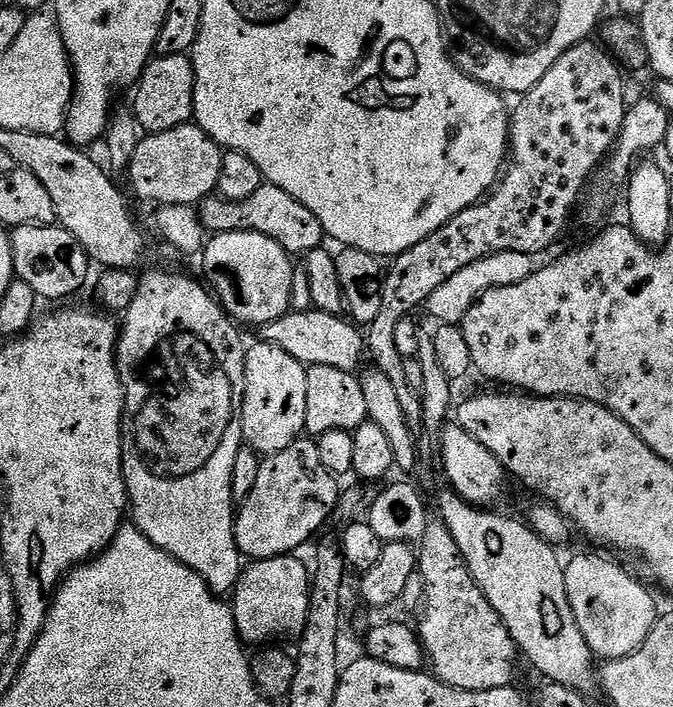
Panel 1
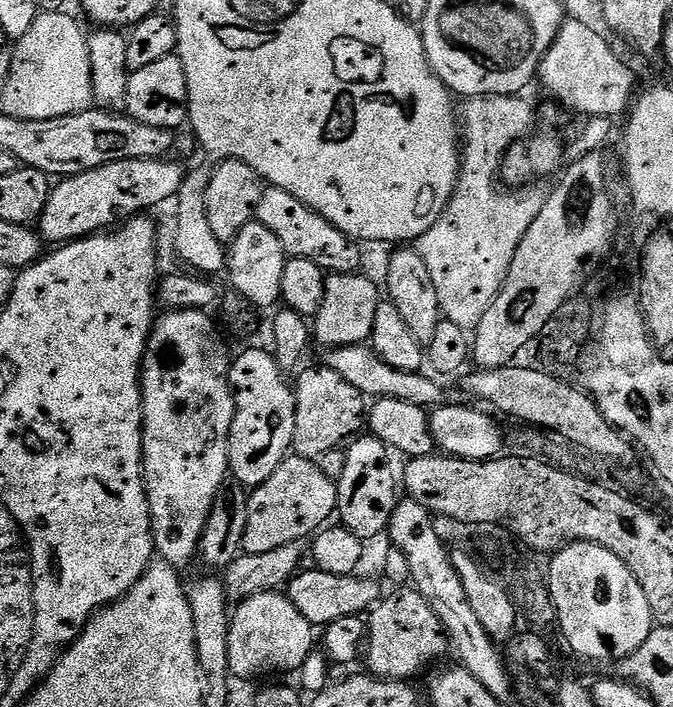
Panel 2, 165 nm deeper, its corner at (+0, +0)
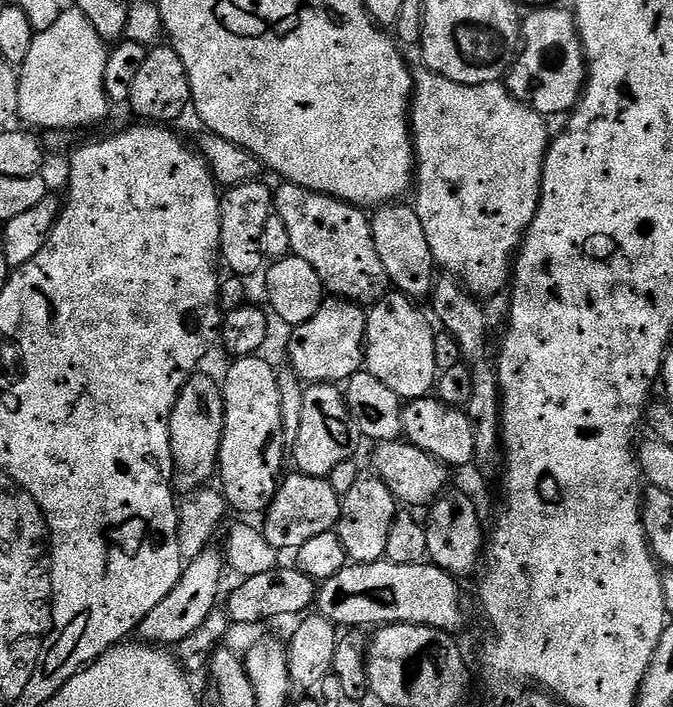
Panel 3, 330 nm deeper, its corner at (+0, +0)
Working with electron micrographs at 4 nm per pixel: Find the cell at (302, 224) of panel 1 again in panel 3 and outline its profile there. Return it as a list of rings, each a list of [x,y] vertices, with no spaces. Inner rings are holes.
[[[281,183],[274,192],[274,214],[282,218],[286,231],[290,233],[291,255],[306,258],[310,266],[314,266],[318,278],[322,278],[325,289],[333,297],[350,300],[361,306],[371,305],[389,291],[390,285],[382,258],[378,258],[378,249],[374,246],[372,237],[372,221],[365,209],[348,204],[336,196],[327,196],[321,192],[311,192],[297,184]]]

